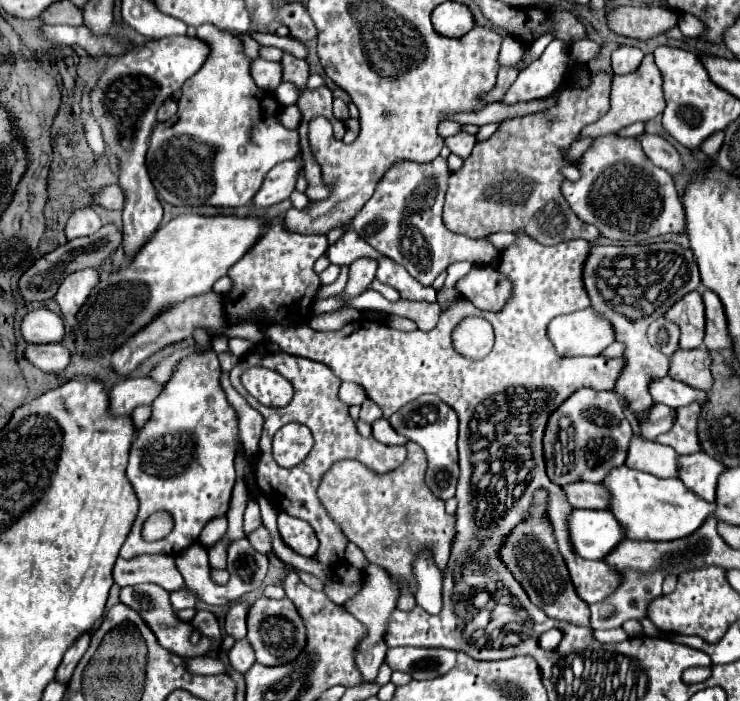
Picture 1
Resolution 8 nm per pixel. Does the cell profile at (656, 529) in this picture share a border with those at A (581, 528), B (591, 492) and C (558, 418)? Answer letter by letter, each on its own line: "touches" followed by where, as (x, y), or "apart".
A: touches (618, 520)
B: touches (610, 494)
C: touches (611, 471)

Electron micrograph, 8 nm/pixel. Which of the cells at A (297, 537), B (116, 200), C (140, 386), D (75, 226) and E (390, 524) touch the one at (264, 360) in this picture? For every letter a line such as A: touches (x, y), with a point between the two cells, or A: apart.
A: touches (308, 523)
B: apart
C: apart
D: apart
E: touches (368, 469)

